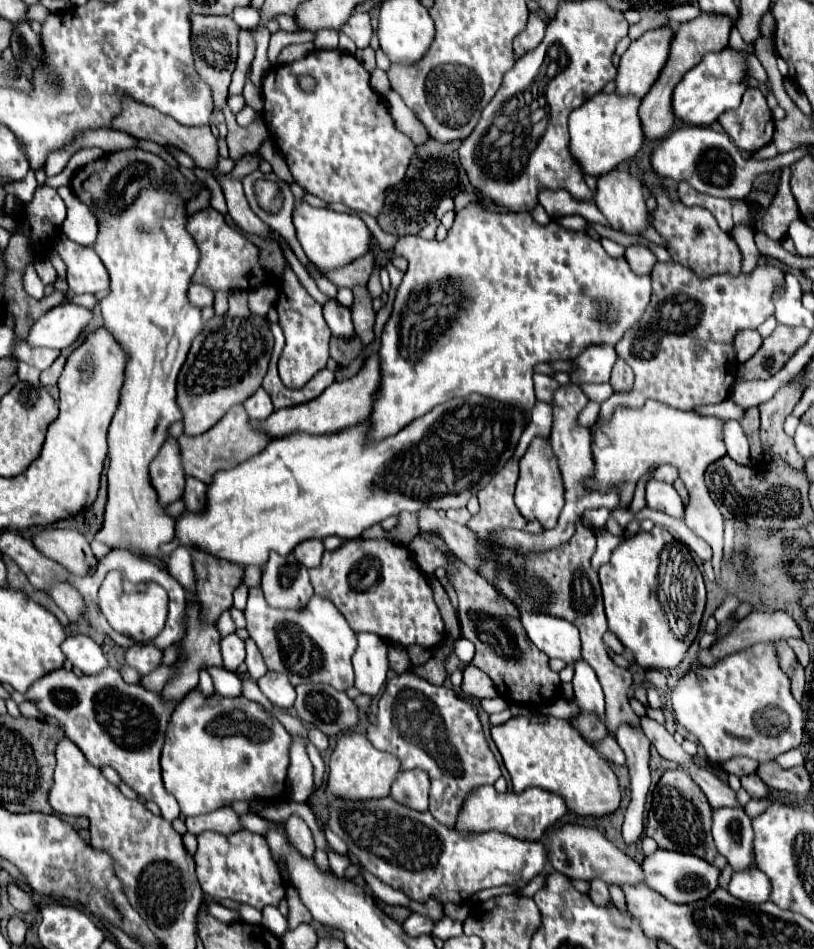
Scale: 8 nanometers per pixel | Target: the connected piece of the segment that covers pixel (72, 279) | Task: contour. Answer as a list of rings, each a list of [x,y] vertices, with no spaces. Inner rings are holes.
[[[59,234],[54,242],[54,250],[67,266],[67,284],[71,296],[85,292],[93,294],[109,288],[107,270],[89,246],[75,244],[65,234]]]

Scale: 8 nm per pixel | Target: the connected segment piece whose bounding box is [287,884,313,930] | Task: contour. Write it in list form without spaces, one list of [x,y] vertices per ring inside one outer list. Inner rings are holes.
[[[291,884],[287,886],[287,904],[289,904],[289,918],[287,918],[287,922],[289,922],[289,928],[291,928],[291,930],[297,928],[297,926],[303,924],[303,922],[311,922],[311,920],[313,920],[313,918],[311,918],[311,912],[309,912],[307,906],[301,902],[297,890],[295,890]]]

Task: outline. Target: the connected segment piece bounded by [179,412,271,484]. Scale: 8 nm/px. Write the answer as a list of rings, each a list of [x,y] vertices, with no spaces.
[[[229,412],[223,416],[223,420],[219,420],[205,434],[201,434],[201,436],[181,436],[179,438],[183,462],[185,462],[185,472],[189,476],[205,482],[205,484],[211,484],[213,476],[219,470],[235,468],[237,464],[257,456],[269,442],[271,442],[271,438],[267,438],[261,430],[251,428],[249,422],[233,422],[233,418],[229,418]]]

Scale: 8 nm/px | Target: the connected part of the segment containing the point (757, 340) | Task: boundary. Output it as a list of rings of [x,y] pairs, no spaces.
[[[743,330],[743,332],[739,332],[735,336],[735,356],[737,356],[737,360],[741,364],[747,362],[759,350],[761,342],[763,342],[763,338],[759,336],[757,330]]]

